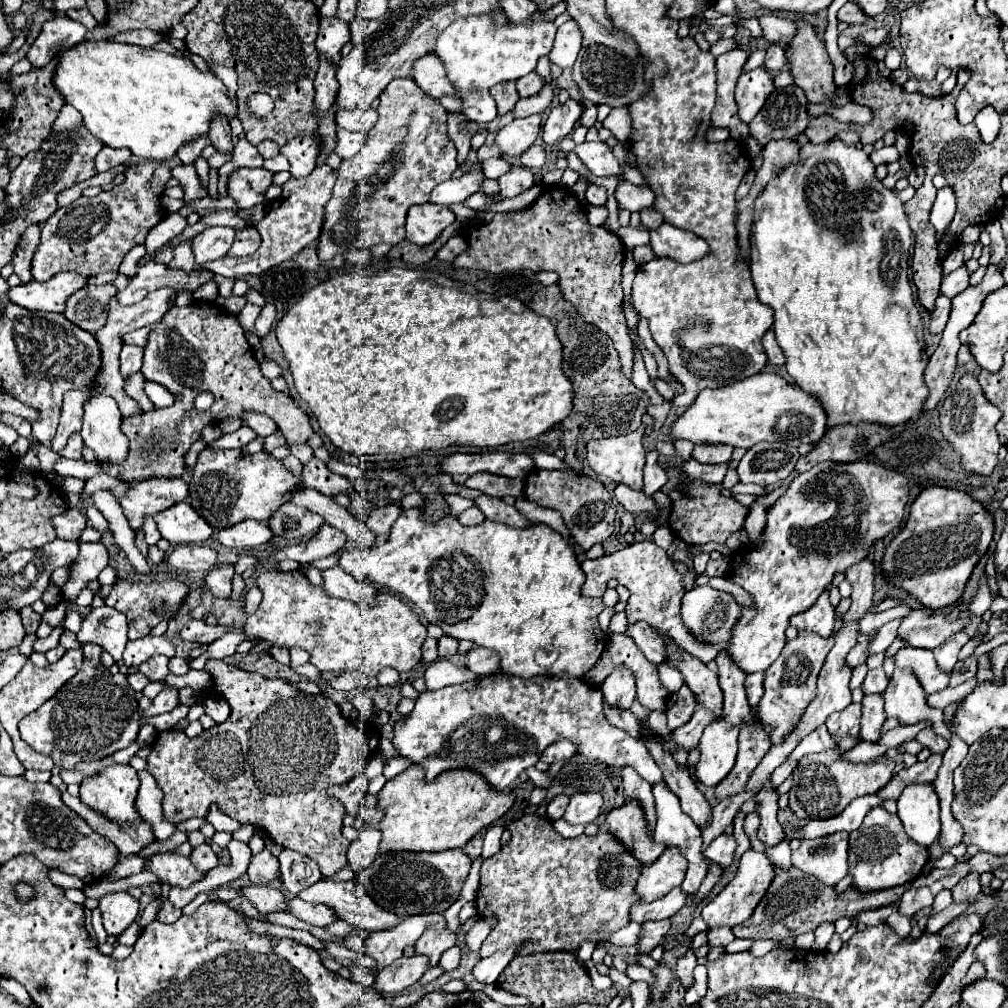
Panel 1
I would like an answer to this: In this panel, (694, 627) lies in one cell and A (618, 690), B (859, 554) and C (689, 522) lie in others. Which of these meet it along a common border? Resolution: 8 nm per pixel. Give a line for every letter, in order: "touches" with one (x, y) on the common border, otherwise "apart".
A: apart
B: touches (732, 627)
C: apart

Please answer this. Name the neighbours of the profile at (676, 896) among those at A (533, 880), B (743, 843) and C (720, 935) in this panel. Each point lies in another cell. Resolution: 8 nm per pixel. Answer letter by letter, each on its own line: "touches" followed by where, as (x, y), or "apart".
A: touches (629, 912)
B: apart
C: apart

